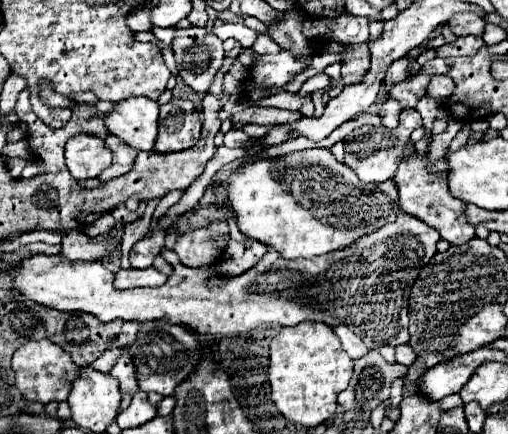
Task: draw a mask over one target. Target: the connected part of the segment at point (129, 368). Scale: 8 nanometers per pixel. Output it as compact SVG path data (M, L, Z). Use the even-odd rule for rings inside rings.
M124 351L122 357L116 361L116 365L110 371L118 381L120 381L120 393L124 395L134 395L138 391L138 383L136 383L136 369L134 363L130 359L130 355Z

